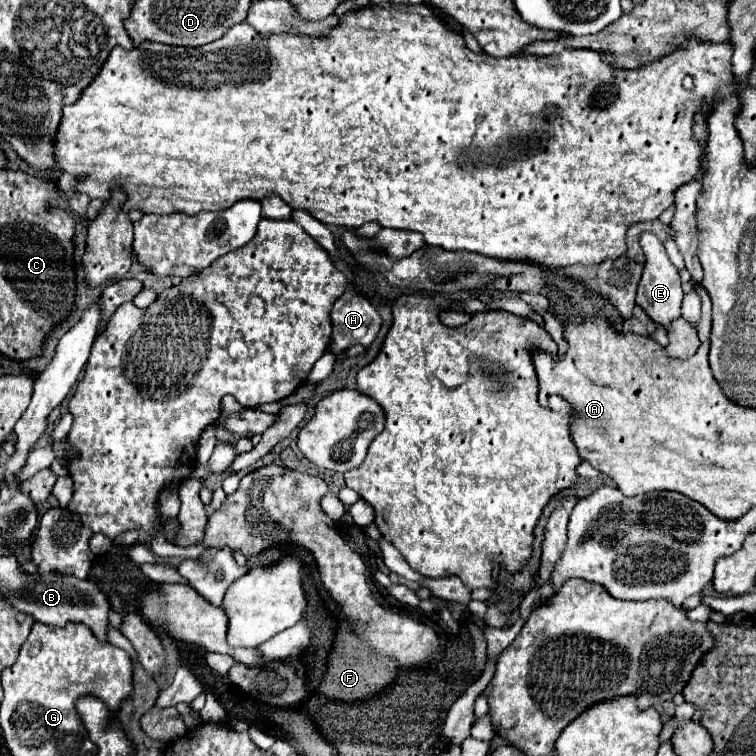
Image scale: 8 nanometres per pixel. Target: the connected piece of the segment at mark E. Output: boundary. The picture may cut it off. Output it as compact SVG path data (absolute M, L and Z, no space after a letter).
M645 231L641 233L641 249L645 253L645 267L643 267L643 275L639 281L639 289L637 289L637 305L643 307L643 311L661 325L669 325L673 319L677 319L681 315L681 301L683 301L683 291L681 291L681 279L679 279L679 271L677 267L669 261L663 243L657 239L657 235Z

